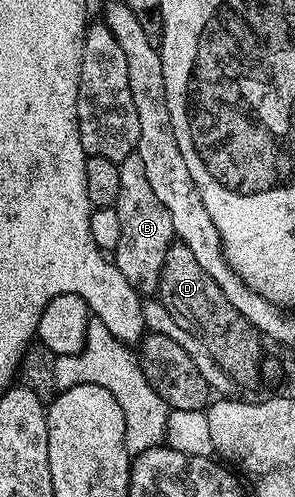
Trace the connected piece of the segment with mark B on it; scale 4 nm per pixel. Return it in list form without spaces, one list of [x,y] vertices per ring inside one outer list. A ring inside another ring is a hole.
[[[134,153],[118,166],[118,201],[115,209],[121,226],[121,240],[114,250],[114,262],[130,286],[141,293],[152,293],[159,288],[162,261],[166,261],[168,246],[174,242],[170,213],[166,213],[158,197],[154,197],[154,189],[150,189],[150,181],[146,177],[150,167],[144,162],[143,154]]]

